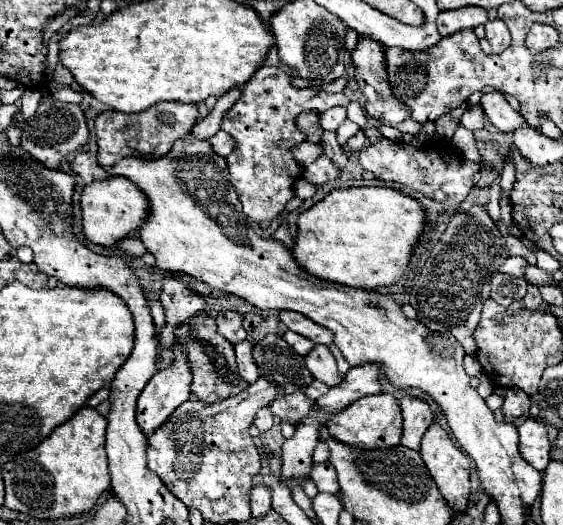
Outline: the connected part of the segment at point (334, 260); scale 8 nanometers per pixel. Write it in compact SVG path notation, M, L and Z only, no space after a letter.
M336 189L298 215L298 235L292 253L296 253L296 261L300 261L308 273L316 273L316 277L342 281L342 285L360 289L378 289L398 283L406 273L426 223L422 203L398 189Z

